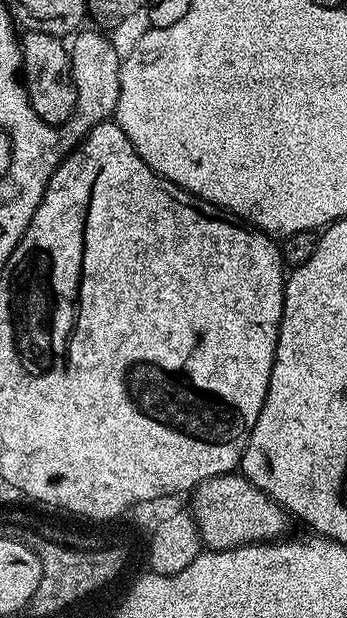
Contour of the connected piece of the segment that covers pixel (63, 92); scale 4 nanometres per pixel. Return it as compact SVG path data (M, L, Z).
M25 31L20 40L20 66L24 89L30 98L30 106L34 106L34 114L53 126L69 123L76 109L76 96L71 58L65 41L59 36Z

